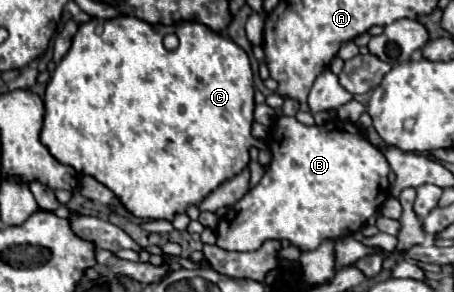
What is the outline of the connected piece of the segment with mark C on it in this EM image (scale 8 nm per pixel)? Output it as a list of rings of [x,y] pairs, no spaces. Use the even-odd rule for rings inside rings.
[[[116,17],[116,19],[90,19],[78,27],[78,33],[72,39],[70,51],[56,65],[48,87],[46,87],[46,115],[40,141],[48,147],[48,151],[64,165],[74,167],[80,175],[90,175],[102,185],[106,185],[116,199],[138,219],[166,219],[172,221],[174,215],[184,213],[190,205],[198,205],[208,193],[212,193],[220,183],[236,177],[248,163],[248,149],[254,145],[254,137],[250,133],[252,113],[254,113],[254,87],[252,87],[252,69],[248,55],[242,47],[238,47],[232,39],[222,37],[220,33],[208,29],[200,23],[178,23],[178,25],[150,25],[136,17]],[[174,33],[180,39],[176,51],[166,51],[162,45],[164,35]]]

